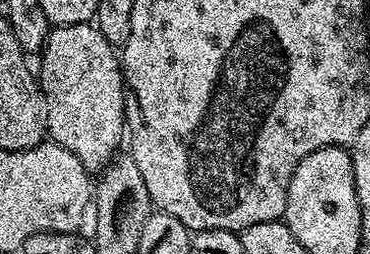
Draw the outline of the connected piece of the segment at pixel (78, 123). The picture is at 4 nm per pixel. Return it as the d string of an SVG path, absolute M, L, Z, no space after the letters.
M92 22L52 26L38 59L40 59L38 81L44 99L47 137L62 148L74 152L74 156L82 160L82 164L89 172L103 170L113 158L117 157L121 149L120 138L122 142L126 134L126 87L117 47L112 46Z

